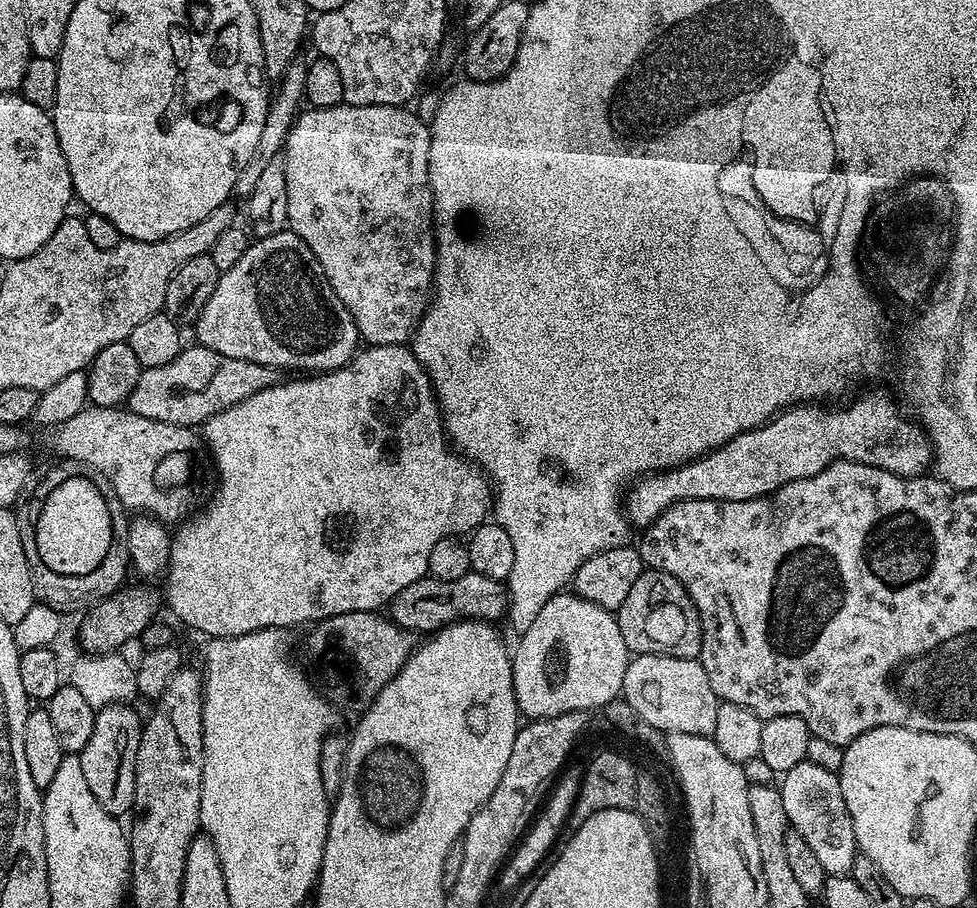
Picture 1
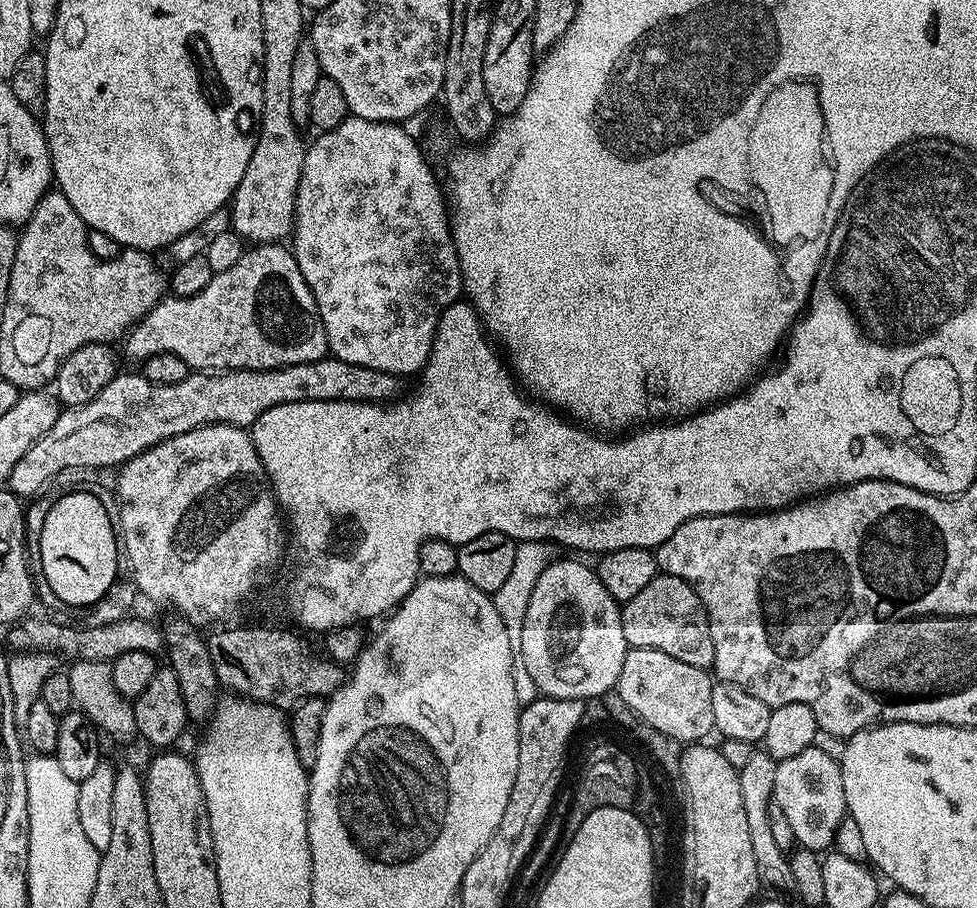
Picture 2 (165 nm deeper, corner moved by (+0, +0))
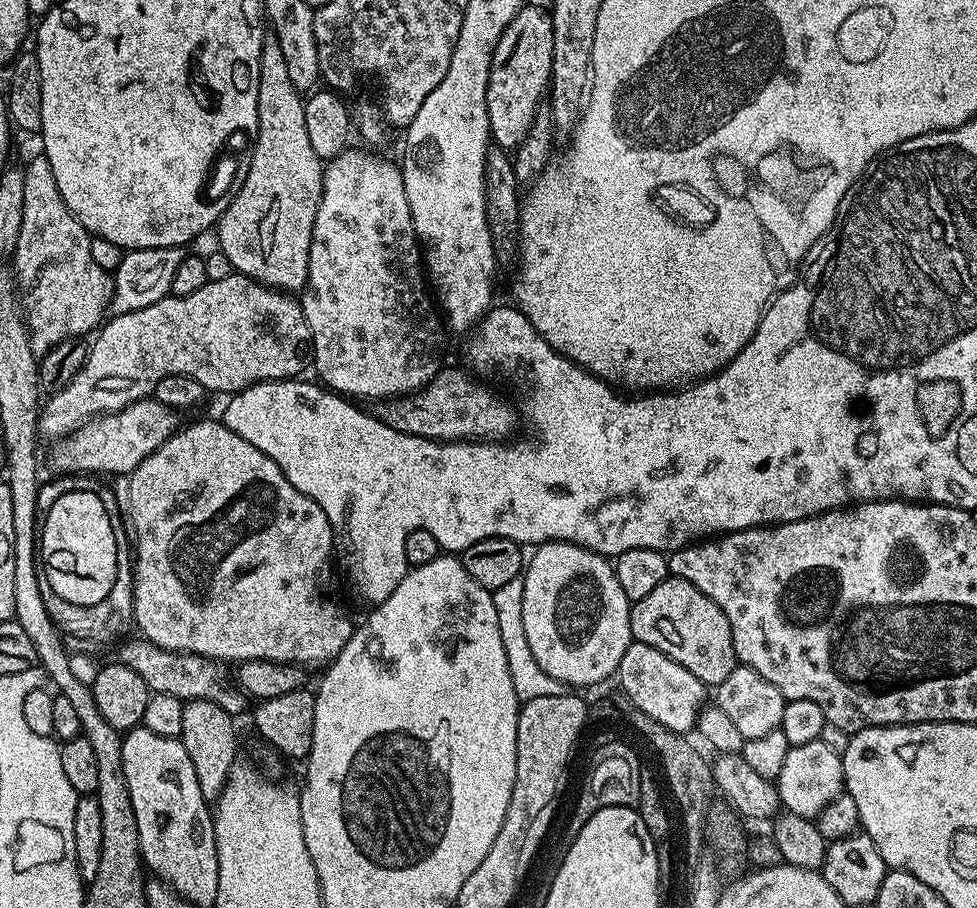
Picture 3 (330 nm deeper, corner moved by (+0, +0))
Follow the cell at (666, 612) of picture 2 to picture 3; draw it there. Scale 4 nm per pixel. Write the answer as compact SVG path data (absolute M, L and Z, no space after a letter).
M669 575L668 579L658 582L658 586L654 586L654 590L646 594L646 598L632 604L630 630L635 643L654 646L654 650L662 650L662 654L674 658L678 666L686 666L686 670L690 670L690 674L694 674L694 678L701 680L705 686L726 682L726 678L730 678L730 674L738 667L734 638L726 614L722 614L720 607L710 598L706 598L706 594L698 590L698 586L677 576Z

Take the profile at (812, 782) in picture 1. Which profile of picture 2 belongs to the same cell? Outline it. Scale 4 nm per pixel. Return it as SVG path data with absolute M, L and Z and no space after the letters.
M811 747L802 750L802 754L794 754L794 758L779 761L774 774L772 798L790 821L790 830L794 830L799 847L817 854L827 853L833 847L834 834L838 834L838 826L848 810L839 760Z

